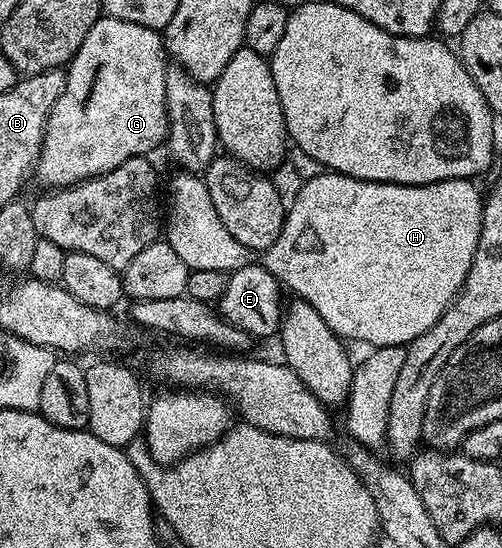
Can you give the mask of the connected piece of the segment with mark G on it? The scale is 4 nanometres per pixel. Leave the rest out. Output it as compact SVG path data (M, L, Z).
M101 17L95 25L86 33L86 41L78 49L78 53L72 58L66 68L64 76L64 92L58 101L54 101L54 109L46 121L44 130L44 143L40 147L40 156L36 159L34 179L41 183L41 188L55 189L57 187L73 187L75 183L81 183L83 179L93 179L99 175L110 173L110 169L118 169L122 161L130 161L139 155L147 156L156 146L163 144L168 137L168 114L166 113L166 48L160 31L155 31L142 25L134 25L130 21L121 19L109 19Z

